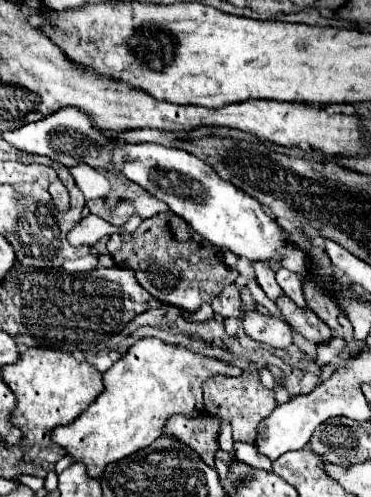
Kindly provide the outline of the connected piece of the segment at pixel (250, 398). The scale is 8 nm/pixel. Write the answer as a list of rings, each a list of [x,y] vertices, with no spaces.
[[[243,373],[239,377],[219,377],[213,375],[203,381],[203,395],[205,395],[205,409],[209,415],[223,417],[233,425],[233,439],[241,443],[249,443],[255,447],[255,435],[257,435],[257,425],[271,415],[271,411],[277,407],[275,399],[275,389],[267,389],[261,383],[261,375],[255,373]]]

